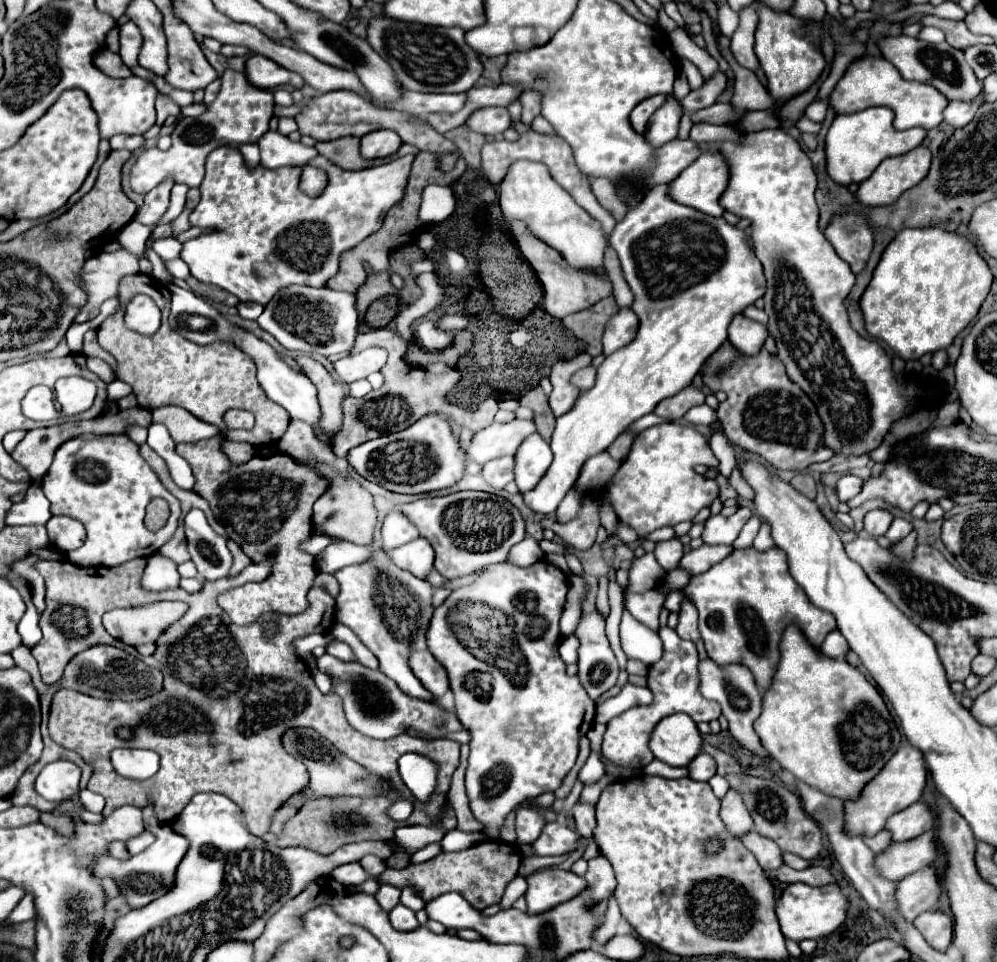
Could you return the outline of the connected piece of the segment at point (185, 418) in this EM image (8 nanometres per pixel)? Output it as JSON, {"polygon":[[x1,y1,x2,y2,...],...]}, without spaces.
{"polygon":[[174,405,158,407,154,409,152,415,154,415,152,421,160,421,168,427,176,443,196,443,200,439,216,437,220,433,218,427,202,423,200,419,196,419,192,413,188,413,182,407,174,407]]}

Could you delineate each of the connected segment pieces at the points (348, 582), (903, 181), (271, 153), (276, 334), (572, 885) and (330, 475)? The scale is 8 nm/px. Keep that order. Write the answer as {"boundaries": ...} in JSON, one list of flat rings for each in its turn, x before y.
{"boundaries":[[[384,551,376,553,374,559,364,565,340,569,334,577,340,583,336,621,350,627,360,637,360,641,378,657,380,671,392,677,404,693,418,699,432,699,428,689,424,689,408,667,410,653,426,649,426,629,434,613,432,585,416,579,404,569,396,569]],[[920,145,904,155,898,155,898,157,888,157,884,159,878,169,872,173,870,179,866,179,864,183,860,183,858,191,854,193,856,201,864,207,878,207,878,205,892,205,898,201,898,197,908,191,910,187,918,185,926,175,928,175,928,169,930,169,930,161,932,161,932,153,928,147]],[[268,131,258,141,260,145,260,165,268,169,284,167,284,165,306,165,312,157,318,155,314,147,304,143,294,143,278,131]],[[290,285,280,289,266,305,264,313,256,319,280,345,290,351,318,353,318,355,344,355,350,353,358,335,356,325,356,295,334,291,328,287,300,287]],[[558,867,536,871,528,877,526,903,528,913,544,913,544,909,552,909,560,901,568,901,568,897,576,897,584,889,584,879,574,875,572,871,564,871]],[[300,420,290,421,287,431,278,441,278,449,282,453,296,455,296,459,316,469,330,481,328,491,314,503,314,515,312,515,312,521,322,527,325,535,348,539,350,543,356,545,368,545,374,541,374,527,376,527,374,497,358,481,350,477,346,459,338,459,329,446,322,445,315,438,312,427]]]}

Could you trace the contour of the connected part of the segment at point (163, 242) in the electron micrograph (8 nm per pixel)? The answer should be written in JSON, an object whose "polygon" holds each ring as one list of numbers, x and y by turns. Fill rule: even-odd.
{"polygon":[[156,239,156,245,152,245,152,249,162,257,162,259,178,259,180,257,180,249,182,243,180,241,172,241,172,239]]}

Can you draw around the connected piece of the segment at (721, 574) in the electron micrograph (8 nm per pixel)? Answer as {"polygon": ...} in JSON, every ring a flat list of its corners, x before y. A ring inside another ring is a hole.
{"polygon":[[754,547,734,549,734,553,730,553,724,561,720,561,720,565,714,565,706,573,694,575,690,583,684,587,684,595,696,605,700,613,700,635,710,659,716,661,720,667,726,667,732,663,746,665,752,671,756,685,764,691,770,689,772,685,772,677,780,661,778,645,788,625,796,625,814,649,820,649,826,635,836,629,836,619,830,613,816,609,808,601,804,589,792,579,788,571,788,557,782,549,770,549,764,553,756,551]]}

